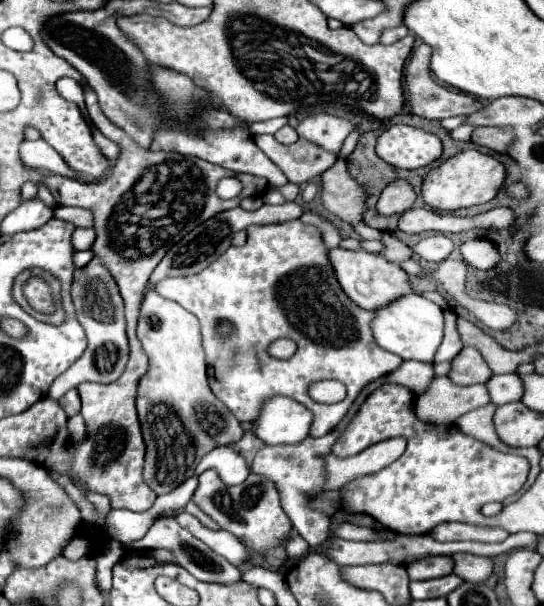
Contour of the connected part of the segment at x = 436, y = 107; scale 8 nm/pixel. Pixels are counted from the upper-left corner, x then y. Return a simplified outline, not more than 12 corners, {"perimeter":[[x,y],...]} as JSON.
{"perimeter":[[430,47],[406,63],[410,113],[438,121],[484,107],[432,79]]}

